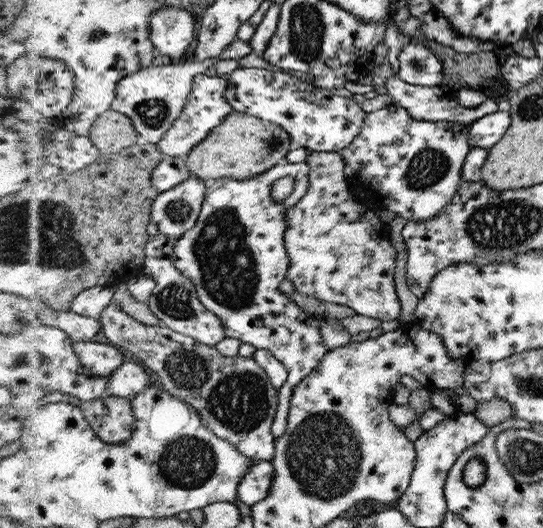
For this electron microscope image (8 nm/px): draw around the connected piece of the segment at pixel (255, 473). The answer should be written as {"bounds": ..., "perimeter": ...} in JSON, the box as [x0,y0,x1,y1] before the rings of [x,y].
{"bounds":[240,461,275,508],"perimeter":[[[255,461],[241,481],[240,500],[251,508],[267,500],[275,482],[275,473],[272,461]]]}

